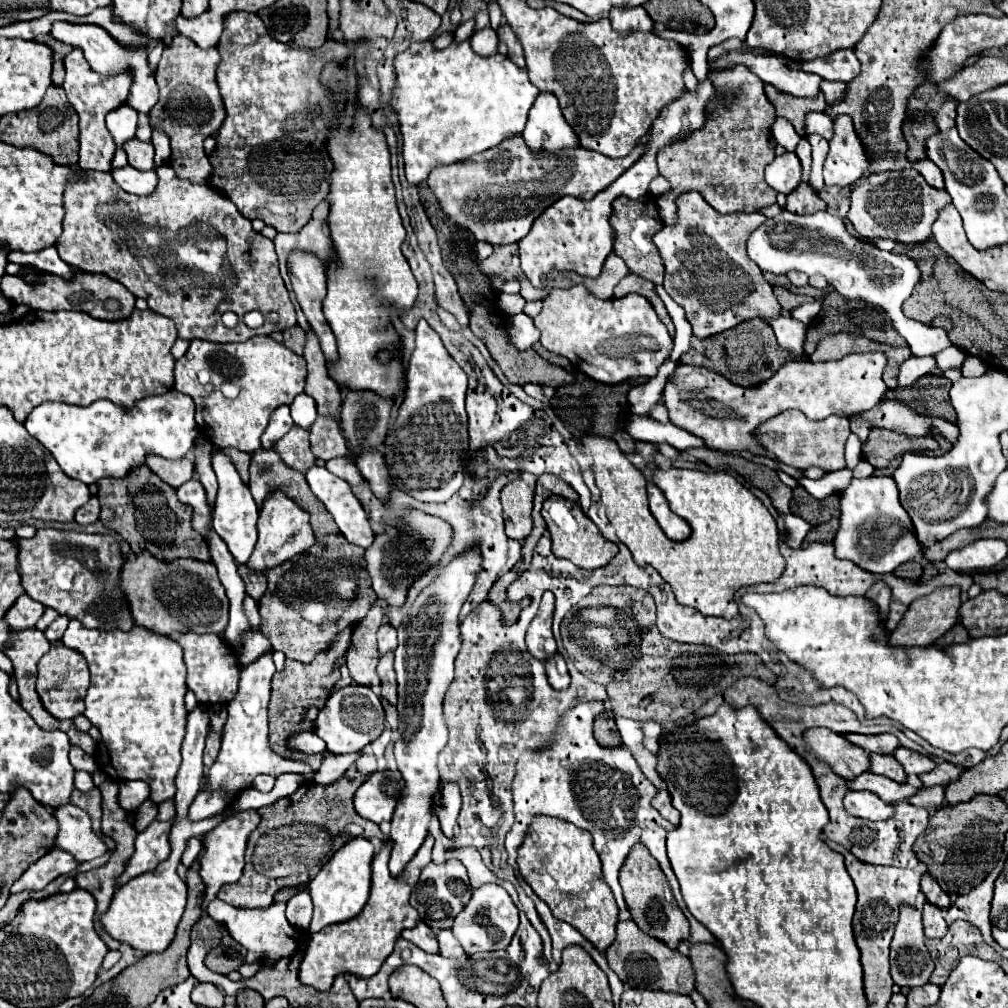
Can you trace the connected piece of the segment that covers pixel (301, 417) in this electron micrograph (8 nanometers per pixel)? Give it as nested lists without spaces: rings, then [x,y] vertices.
[[[301,394],[293,400],[291,404],[291,416],[295,420],[297,426],[301,428],[309,428],[313,424],[313,420],[317,418],[317,408],[315,408],[315,400],[307,394]]]

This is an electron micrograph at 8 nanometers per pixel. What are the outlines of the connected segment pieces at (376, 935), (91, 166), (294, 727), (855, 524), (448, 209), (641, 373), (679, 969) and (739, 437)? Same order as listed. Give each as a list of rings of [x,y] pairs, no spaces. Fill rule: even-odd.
[[[429,834],[423,842],[423,846],[417,850],[413,860],[405,866],[405,872],[401,876],[391,876],[389,872],[389,840],[385,840],[383,848],[373,856],[373,876],[371,876],[371,892],[369,900],[361,912],[361,916],[355,916],[353,920],[347,920],[345,924],[331,924],[323,930],[311,934],[311,940],[305,948],[305,958],[299,966],[299,980],[307,986],[313,986],[321,992],[329,990],[333,984],[333,978],[337,974],[355,974],[361,978],[369,978],[377,974],[383,960],[393,952],[393,944],[399,938],[401,930],[413,928],[417,924],[417,910],[409,904],[409,896],[413,886],[419,880],[421,868],[425,868],[431,862],[431,848],[433,848],[433,836]]]
[[[75,48],[73,52],[69,52],[65,56],[65,70],[67,70],[67,76],[65,76],[63,88],[67,92],[69,102],[73,104],[73,108],[79,114],[79,146],[81,146],[79,166],[83,170],[109,172],[113,152],[115,152],[115,142],[105,128],[105,116],[107,116],[107,112],[119,108],[121,104],[127,102],[133,78],[127,70],[117,74],[117,76],[101,76],[99,72],[93,72],[79,48]]]
[[[353,626],[345,628],[345,632],[339,632],[333,644],[329,644],[325,652],[317,652],[317,656],[309,664],[301,664],[297,660],[285,660],[285,668],[273,676],[273,696],[269,702],[269,746],[279,756],[285,756],[289,760],[303,760],[305,764],[311,764],[317,770],[315,766],[317,756],[301,756],[301,752],[291,752],[287,740],[313,726],[313,722],[307,720],[317,718],[319,710],[325,706],[327,698],[333,692],[333,686],[339,682],[341,672],[337,666],[337,658],[341,658],[347,652],[351,644],[351,634],[353,634]]]
[[[869,476],[865,480],[853,478],[851,484],[843,490],[841,494],[841,526],[835,536],[835,548],[837,556],[857,562],[861,568],[871,570],[871,572],[891,572],[899,564],[913,560],[915,556],[921,554],[923,546],[915,536],[913,522],[909,520],[909,514],[899,502],[899,491],[893,478],[886,476]],[[871,528],[879,528],[882,533],[881,545],[883,552],[881,554],[869,554],[865,546],[861,546],[861,536],[867,534]],[[895,544],[895,552],[889,552],[887,548]]]
[[[515,136],[515,138],[503,140],[495,148],[489,148],[489,152],[481,152],[477,156],[471,156],[469,160],[463,160],[445,168],[435,168],[429,174],[427,184],[431,192],[435,194],[435,198],[439,200],[443,212],[449,216],[449,220],[453,220],[455,224],[461,224],[461,228],[467,228],[477,240],[497,246],[497,244],[519,242],[529,232],[533,220],[561,196],[591,200],[597,192],[609,188],[641,154],[643,154],[643,148],[635,148],[625,158],[607,158],[599,152],[575,148],[575,150],[563,150],[549,156],[537,156],[527,150],[521,136]]]
[[[583,284],[569,290],[551,290],[551,294],[543,300],[541,314],[533,320],[541,330],[541,344],[549,352],[569,358],[573,366],[603,384],[653,378],[659,366],[669,360],[673,350],[673,340],[665,324],[659,320],[649,300],[641,298],[641,294],[599,300],[591,296]]]
[[[633,920],[617,922],[617,938],[607,948],[605,958],[623,984],[629,984],[631,988],[655,988],[679,994],[691,994],[695,988],[695,976],[689,958],[679,954],[679,950],[671,950],[667,944],[661,944],[661,940],[641,932]]]
[[[777,318],[771,322],[771,328],[779,346],[791,352],[793,364],[781,366],[757,390],[735,386],[711,370],[681,364],[663,392],[663,402],[669,410],[671,422],[695,436],[701,436],[709,448],[749,450],[753,454],[773,458],[751,438],[753,430],[767,418],[773,418],[791,408],[801,410],[811,420],[823,420],[831,414],[859,414],[873,408],[889,392],[881,378],[885,366],[885,356],[881,352],[849,354],[837,362],[811,362],[805,360],[803,350],[807,336],[805,324],[799,326],[799,322],[793,318]]]

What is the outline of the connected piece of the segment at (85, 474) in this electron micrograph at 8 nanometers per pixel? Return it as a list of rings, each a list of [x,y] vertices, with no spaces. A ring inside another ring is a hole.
[[[169,390],[161,396],[147,396],[139,400],[133,410],[119,408],[109,400],[97,400],[85,408],[43,402],[27,416],[25,428],[55,456],[67,476],[85,484],[109,476],[123,478],[133,466],[145,464],[147,452],[157,452],[167,458],[183,458],[199,434],[193,398],[177,390]]]

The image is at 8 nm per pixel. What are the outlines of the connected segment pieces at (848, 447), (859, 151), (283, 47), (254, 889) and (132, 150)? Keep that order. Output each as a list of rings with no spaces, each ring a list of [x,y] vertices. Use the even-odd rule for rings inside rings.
[[[851,433],[845,445],[846,468],[853,470],[861,460],[861,442],[859,438]]]
[[[837,116],[833,120],[833,138],[829,140],[831,148],[825,160],[825,184],[829,186],[853,186],[865,174],[869,174],[869,164],[873,162],[867,154],[865,144],[853,128],[851,116]]]
[[[231,12],[225,16],[223,26],[223,34],[217,42],[221,54],[217,84],[227,118],[217,134],[217,150],[209,156],[213,164],[209,184],[227,192],[245,218],[261,218],[277,232],[299,232],[311,220],[315,206],[329,194],[329,172],[333,172],[325,138],[329,138],[331,126],[337,124],[339,112],[329,96],[329,88],[321,84],[321,72],[329,62],[345,64],[355,54],[357,44],[327,40],[315,50],[283,44],[271,38],[259,16],[251,12]],[[259,54],[263,56],[263,62],[257,60]]]
[[[245,860],[243,876],[235,884],[223,884],[217,898],[237,908],[263,908],[273,904],[273,894],[279,890],[279,880],[261,876],[251,860]]]
[[[131,140],[129,144],[125,144],[125,152],[129,158],[129,164],[137,170],[153,170],[155,168],[155,148],[153,144],[141,142],[141,140]]]

